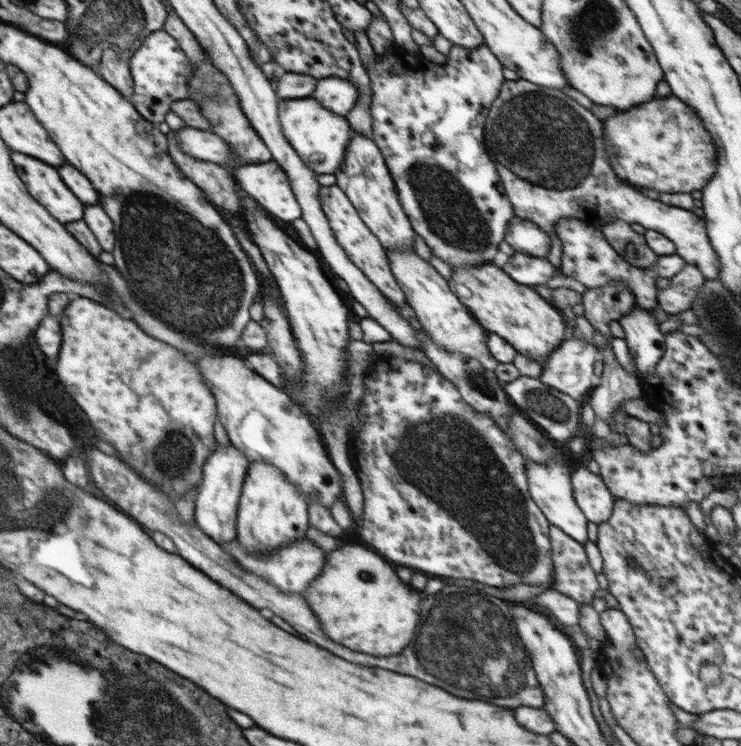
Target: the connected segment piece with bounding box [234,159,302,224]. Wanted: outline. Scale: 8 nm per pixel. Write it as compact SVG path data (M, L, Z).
M274 160L239 166L234 178L260 206L278 222L292 222L302 216L285 170Z

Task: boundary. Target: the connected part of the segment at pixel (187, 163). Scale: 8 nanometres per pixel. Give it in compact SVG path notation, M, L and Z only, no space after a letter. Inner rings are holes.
M175 134L170 135L170 154L173 155L182 172L210 198L210 202L219 206L223 212L229 212L232 216L238 215L240 199L234 178L222 165L198 160L184 150L177 143Z

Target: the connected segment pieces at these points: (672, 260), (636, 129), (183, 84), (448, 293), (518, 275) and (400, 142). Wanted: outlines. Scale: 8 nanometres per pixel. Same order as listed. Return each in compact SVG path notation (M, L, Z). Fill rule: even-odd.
M566 217L557 220L555 231L558 239L562 243L561 266L562 273L570 278L575 278L584 284L587 289L600 288L613 280L623 282L627 290L634 294L633 306L639 306L646 310L653 310L659 305L658 293L656 287L656 278L673 277L685 264L685 260L678 254L668 256L659 256L655 265L650 268L638 268L632 266L622 255L619 255L614 247L602 236L602 230L592 228L590 224L576 220L576 218L567 219Z
M673 95L656 97L648 104L634 106L624 114L608 118L604 122L604 140L610 164L622 180L630 176L630 184L654 188L658 192L674 194L700 190L716 170L716 150L710 134L694 109Z
M163 30L152 32L146 37L142 46L128 57L128 61L134 85L134 95L130 102L151 123L164 122L170 105L176 101L190 99L192 66L176 40Z
M388 249L387 259L397 283L404 291L406 302L416 311L423 329L449 351L458 351L467 357L478 359L487 371L494 371L499 365L488 350L487 331L475 319L465 304L450 290L447 280L414 249Z
M515 251L502 266L518 284L531 288L546 284L554 276L555 266L546 258L536 258Z
M486 43L471 49L460 45L452 45L445 65L436 65L432 62L432 82L430 82L430 90L432 90L432 92L430 92L430 90L428 90L428 82L422 82L424 76L414 76L414 70L412 70L412 64L410 64L410 62L404 64L404 66L402 66L402 62L400 62L400 68L390 64L390 68L388 68L386 64L382 66L380 55L376 54L376 52L371 60L373 61L366 68L369 79L371 80L372 90L372 104L370 104L370 110L373 120L373 131L371 139L376 143L376 146L381 150L382 156L385 158L397 188L399 203L404 209L406 216L410 219L414 232L418 233L420 238L433 250L433 253L444 262L447 262L452 269L457 269L458 267L466 268L492 262L494 256L498 254L499 244L505 240L509 220L515 217L512 203L505 193L494 161L489 157L485 147L484 123L486 122L488 111L496 101L496 98L498 98L503 82L505 81L502 75L502 63L496 58L496 55L488 46L486 46Z

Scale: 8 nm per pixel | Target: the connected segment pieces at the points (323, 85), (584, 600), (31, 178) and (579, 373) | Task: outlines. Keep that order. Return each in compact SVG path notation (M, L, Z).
M328 77L317 79L311 98L336 114L346 115L358 100L358 90L343 78Z
M549 525L549 539L554 565L552 588L573 598L578 604L590 604L600 586L596 572L588 563L583 544L554 525Z
M14 152L14 162L18 162L18 170L22 170L30 194L34 194L34 198L38 198L38 202L58 218L58 222L82 220L84 204L68 190L56 168L18 152Z
M572 337L562 341L546 359L540 380L578 402L590 398L594 362L602 358L595 344Z

